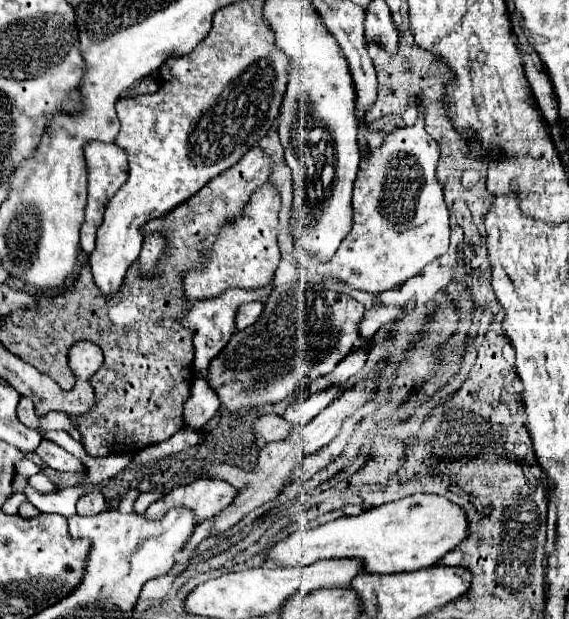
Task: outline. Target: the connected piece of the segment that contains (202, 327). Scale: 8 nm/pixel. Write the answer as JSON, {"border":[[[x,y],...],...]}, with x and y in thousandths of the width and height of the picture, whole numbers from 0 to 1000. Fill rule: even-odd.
{"border":[[[475,456],[467,465],[446,465],[446,468],[422,468],[422,465],[404,465],[404,472],[394,472],[394,478],[380,478],[380,485],[348,485],[334,498],[330,507],[320,511],[320,523],[348,536],[341,543],[341,595],[355,604],[362,604],[369,582],[383,575],[383,569],[401,556],[408,540],[415,536],[411,530],[411,511],[422,491],[443,488],[443,485],[460,485],[460,478],[471,478],[482,465],[482,456]]]}

